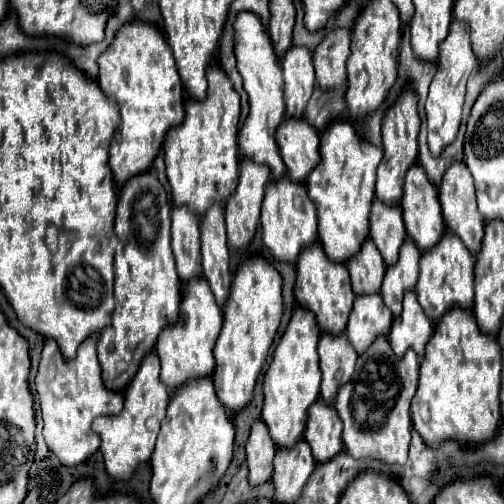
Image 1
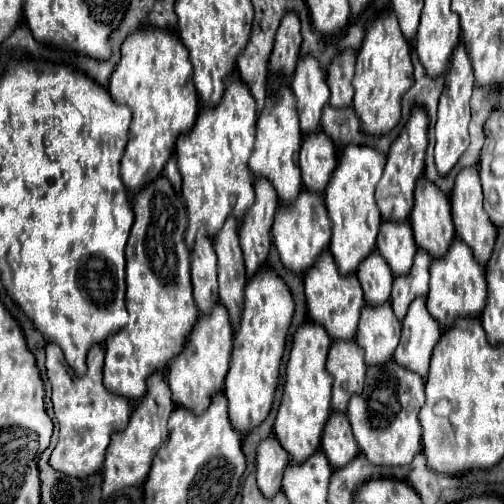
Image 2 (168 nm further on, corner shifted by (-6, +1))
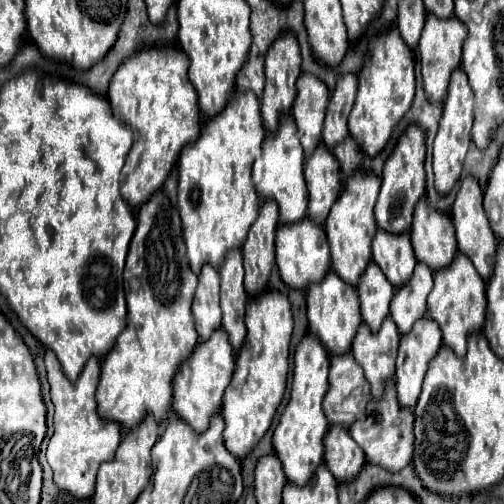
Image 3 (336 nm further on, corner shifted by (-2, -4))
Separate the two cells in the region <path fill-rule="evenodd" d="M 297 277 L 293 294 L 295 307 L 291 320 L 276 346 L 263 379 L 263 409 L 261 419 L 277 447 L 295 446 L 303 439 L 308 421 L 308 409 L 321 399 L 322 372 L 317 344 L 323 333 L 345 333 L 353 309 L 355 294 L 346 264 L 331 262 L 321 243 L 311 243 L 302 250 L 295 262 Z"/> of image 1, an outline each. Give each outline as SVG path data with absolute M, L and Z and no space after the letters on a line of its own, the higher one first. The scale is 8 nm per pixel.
M317 240L317 242L311 243L310 247L302 250L298 255L295 268L297 271L293 289L295 303L314 313L322 333L330 335L345 333L355 300L346 264L331 262L330 258L326 257L321 243Z
M297 305L291 320L276 346L263 379L263 409L261 419L277 447L295 446L303 439L308 421L308 409L321 399L322 372L317 354L320 331L314 313Z

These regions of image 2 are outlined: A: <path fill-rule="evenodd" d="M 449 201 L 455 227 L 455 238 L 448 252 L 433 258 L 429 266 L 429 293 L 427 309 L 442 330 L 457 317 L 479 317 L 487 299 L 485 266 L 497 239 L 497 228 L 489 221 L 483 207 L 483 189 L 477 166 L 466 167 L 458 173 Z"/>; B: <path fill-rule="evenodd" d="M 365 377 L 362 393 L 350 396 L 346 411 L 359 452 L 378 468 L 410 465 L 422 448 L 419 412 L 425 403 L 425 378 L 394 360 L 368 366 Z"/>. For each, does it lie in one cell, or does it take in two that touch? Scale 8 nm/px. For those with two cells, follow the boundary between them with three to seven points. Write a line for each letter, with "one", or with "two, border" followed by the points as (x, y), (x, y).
A: two, border (455, 238), (458, 237), (471, 250), (475, 259), (484, 267)
B: one

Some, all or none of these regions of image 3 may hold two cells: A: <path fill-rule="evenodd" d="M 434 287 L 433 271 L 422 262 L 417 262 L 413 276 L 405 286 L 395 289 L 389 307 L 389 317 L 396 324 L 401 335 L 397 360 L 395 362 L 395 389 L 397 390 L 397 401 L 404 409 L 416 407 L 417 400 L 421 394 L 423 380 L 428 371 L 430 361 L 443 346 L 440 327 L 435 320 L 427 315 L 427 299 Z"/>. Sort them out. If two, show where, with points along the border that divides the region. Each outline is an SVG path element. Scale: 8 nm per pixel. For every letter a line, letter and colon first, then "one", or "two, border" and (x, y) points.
A: two, border (427, 316), (419, 319), (408, 333), (401, 336)

